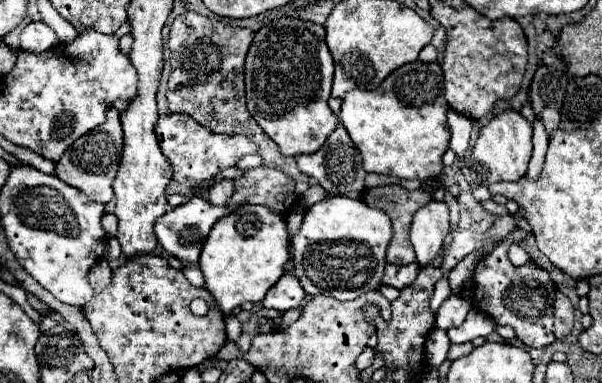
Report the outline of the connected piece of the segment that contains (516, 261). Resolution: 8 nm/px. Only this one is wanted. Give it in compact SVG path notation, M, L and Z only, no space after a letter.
M517 244L511 245L509 254L510 261L515 266L524 265L530 261L530 256L528 255L528 253Z

